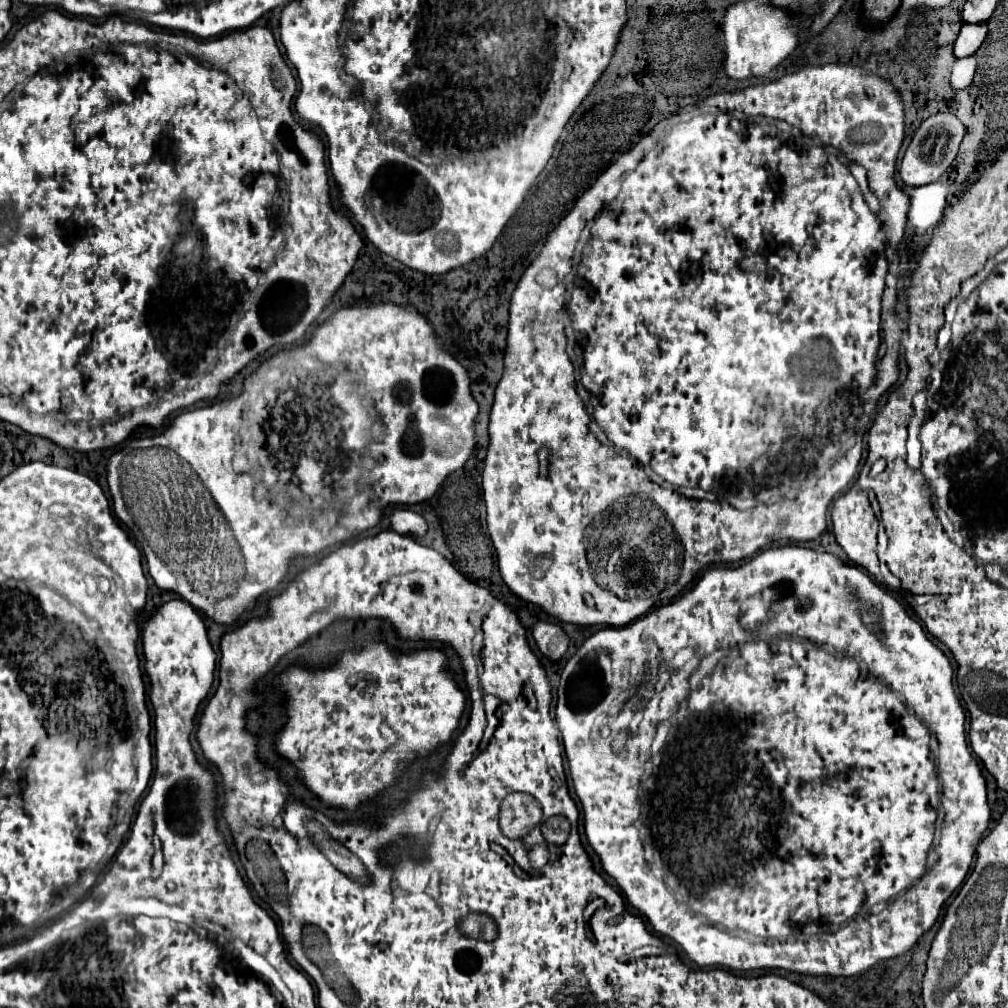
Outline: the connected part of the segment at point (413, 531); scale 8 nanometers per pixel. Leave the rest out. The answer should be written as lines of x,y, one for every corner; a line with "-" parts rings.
394,510
392,528
398,534
410,536
410,538
420,538
428,532
428,522
412,510

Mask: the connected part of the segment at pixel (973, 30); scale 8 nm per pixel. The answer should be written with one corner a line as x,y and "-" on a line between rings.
964,22
962,30
958,34
958,40
954,44
954,56
964,58
964,56
974,54
982,46
982,42
986,40
986,34
988,34
986,22
978,22
978,24

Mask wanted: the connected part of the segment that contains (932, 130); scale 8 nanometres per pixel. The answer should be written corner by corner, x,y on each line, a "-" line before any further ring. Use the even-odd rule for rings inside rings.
938,112
938,114
930,116
928,120
924,120
920,124
920,128
916,130
916,134
902,158
902,164
900,164
900,178
904,180
904,184
922,186
922,184
936,182
958,156
958,148
960,148
964,136
966,136
966,126
956,114

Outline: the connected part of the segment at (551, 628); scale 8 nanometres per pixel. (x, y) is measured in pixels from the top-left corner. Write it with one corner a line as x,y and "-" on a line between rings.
540,620
534,624
534,630
532,630
534,638
536,638
536,644
540,648
540,652
552,660
560,660
562,654
568,650
568,636
566,632
562,630
562,626
558,622
546,622
546,620

